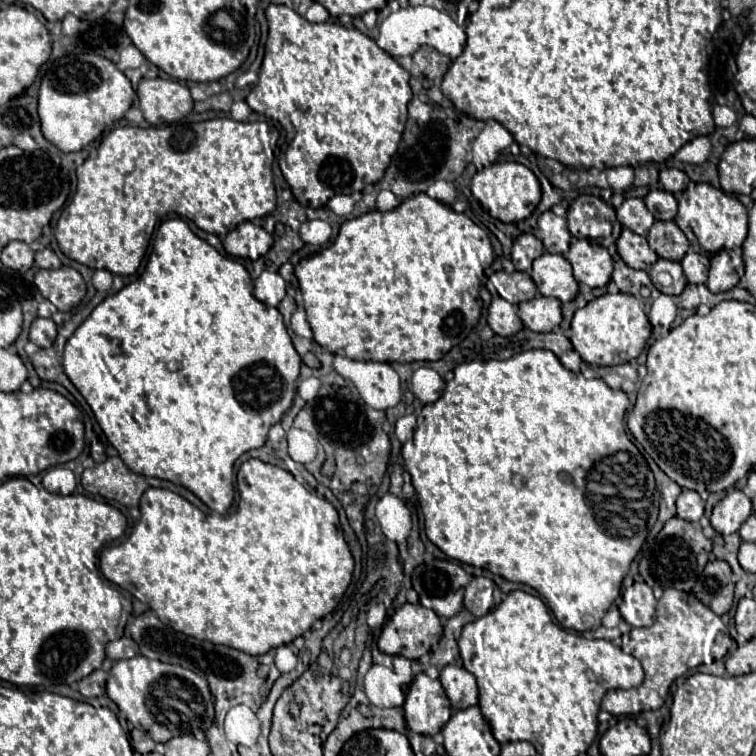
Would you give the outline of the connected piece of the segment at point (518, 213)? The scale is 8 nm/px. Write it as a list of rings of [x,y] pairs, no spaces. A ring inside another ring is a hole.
[[[517,162],[491,164],[489,168],[477,172],[471,181],[471,192],[481,206],[501,222],[521,222],[529,218],[541,200],[537,176],[527,166]]]

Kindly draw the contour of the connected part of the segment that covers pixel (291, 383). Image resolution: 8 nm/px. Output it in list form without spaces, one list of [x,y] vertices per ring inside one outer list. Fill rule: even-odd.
[[[169,218],[161,222],[157,228],[155,240],[153,240],[153,252],[147,260],[145,272],[139,276],[139,280],[131,282],[123,290],[119,290],[113,296],[107,296],[93,312],[91,316],[73,332],[73,336],[65,344],[65,356],[63,356],[63,368],[73,386],[81,392],[81,396],[87,400],[91,406],[99,426],[103,428],[107,440],[111,446],[117,448],[121,460],[135,472],[143,476],[155,476],[169,480],[173,484],[181,484],[189,488],[203,504],[207,504],[211,510],[225,514],[233,502],[233,464],[235,460],[253,448],[261,448],[267,440],[267,432],[273,424],[277,424],[283,416],[285,410],[289,410],[295,388],[297,388],[297,378],[299,378],[299,368],[301,368],[301,356],[291,344],[291,338],[287,334],[283,316],[277,308],[269,308],[263,302],[259,302],[253,296],[253,282],[249,278],[249,272],[245,270],[243,264],[221,256],[211,244],[201,240],[199,236],[193,234],[193,230],[183,222],[181,218]],[[175,362],[175,370],[169,368],[169,364]]]

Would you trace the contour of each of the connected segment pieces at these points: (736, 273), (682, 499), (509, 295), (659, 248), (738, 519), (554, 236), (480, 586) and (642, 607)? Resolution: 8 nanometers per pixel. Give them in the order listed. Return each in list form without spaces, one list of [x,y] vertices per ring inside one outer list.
[[[742,249],[721,250],[711,258],[711,270],[707,278],[707,288],[711,292],[725,292],[738,284],[744,274]]]
[[[683,488],[681,496],[677,498],[677,516],[689,522],[697,522],[703,516],[703,510],[705,502],[701,500],[701,496],[695,490]]]
[[[501,270],[494,272],[489,281],[495,286],[501,298],[505,298],[511,304],[519,304],[523,300],[531,300],[537,296],[537,288],[535,282],[531,280],[531,276],[527,272],[507,272]]]
[[[657,220],[647,236],[651,248],[667,260],[681,260],[689,250],[687,236],[679,230],[675,222],[661,222]]]
[[[729,490],[725,498],[715,504],[711,514],[711,526],[719,534],[733,534],[741,528],[751,512],[751,500],[741,490]]]
[[[547,210],[545,214],[539,216],[537,232],[539,232],[539,238],[541,238],[547,252],[565,254],[569,250],[571,234],[569,234],[567,220],[553,214],[551,210]]]
[[[477,576],[471,580],[471,584],[465,590],[465,608],[477,618],[485,616],[496,606],[494,595],[502,595],[495,582],[489,578]]]
[[[635,582],[621,594],[619,612],[631,626],[651,626],[655,622],[655,596],[645,582]]]

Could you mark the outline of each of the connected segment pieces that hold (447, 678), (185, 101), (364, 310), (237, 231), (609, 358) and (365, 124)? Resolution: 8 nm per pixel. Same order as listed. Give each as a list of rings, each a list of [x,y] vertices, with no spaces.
[[[447,664],[441,670],[439,680],[441,680],[441,684],[451,700],[451,706],[455,710],[465,710],[465,708],[477,704],[475,676],[471,672],[467,672],[463,666]]]
[[[143,78],[137,86],[141,112],[153,126],[163,122],[177,122],[193,110],[193,98],[189,88],[175,80]]]
[[[417,194],[413,198],[403,200],[395,210],[389,212],[367,212],[359,218],[345,220],[339,228],[339,234],[333,244],[327,248],[319,250],[317,254],[303,258],[295,266],[295,276],[299,280],[299,290],[303,294],[303,306],[307,312],[307,322],[311,324],[315,342],[325,346],[331,354],[345,356],[351,360],[377,360],[377,362],[435,362],[441,360],[455,344],[465,340],[465,336],[475,328],[479,316],[481,316],[481,296],[479,296],[479,286],[481,286],[481,276],[487,266],[495,259],[493,246],[489,236],[465,214],[455,212],[451,206],[427,196],[427,194]]]
[[[253,222],[239,224],[227,234],[223,242],[223,248],[227,254],[239,256],[239,258],[251,258],[251,260],[265,256],[271,246],[273,246],[273,236]]]
[[[603,294],[585,308],[579,308],[571,320],[571,344],[579,356],[595,366],[613,366],[637,358],[651,336],[651,324],[639,304],[631,294]]]
[[[271,4],[265,10],[265,14],[267,14],[267,22],[269,22],[269,38],[267,38],[267,44],[265,44],[265,58],[263,58],[263,64],[261,64],[259,80],[253,86],[253,90],[249,92],[249,96],[245,98],[245,102],[257,114],[273,118],[285,128],[285,132],[287,132],[287,152],[285,152],[285,158],[281,160],[281,172],[283,172],[293,196],[297,198],[297,202],[303,204],[303,206],[309,206],[309,208],[321,208],[321,206],[327,204],[327,200],[331,196],[361,192],[367,184],[379,182],[383,178],[393,154],[397,152],[397,146],[399,146],[399,140],[401,140],[401,134],[403,134],[403,128],[405,128],[407,104],[411,100],[409,72],[405,72],[385,50],[381,50],[375,44],[375,40],[371,40],[369,36],[365,36],[357,28],[345,28],[339,22],[313,24],[313,22],[307,22],[303,16],[299,16],[295,10],[291,10],[291,8],[283,6],[283,4]]]

